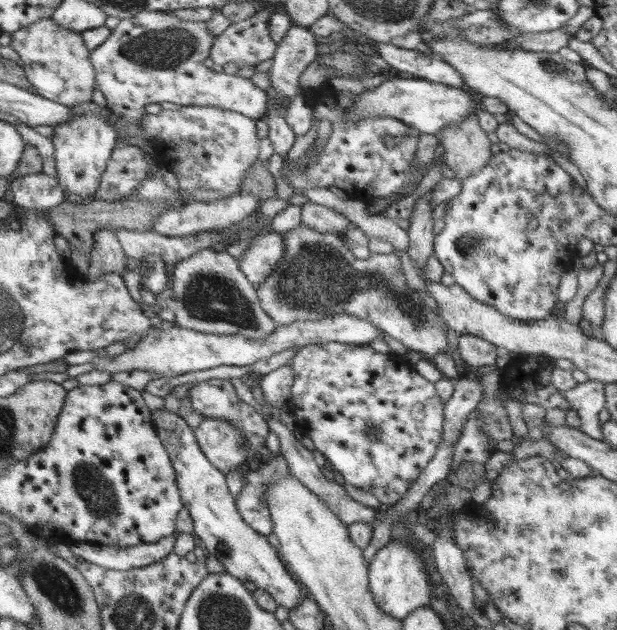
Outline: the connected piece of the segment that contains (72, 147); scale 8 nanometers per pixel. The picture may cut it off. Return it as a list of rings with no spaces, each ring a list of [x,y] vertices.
[[[89,101],[71,107],[71,110],[73,117],[54,128],[51,141],[55,146],[56,179],[65,193],[65,200],[77,202],[79,199],[88,200],[95,195],[118,136],[113,125],[109,125],[109,114],[112,113],[109,108]]]

